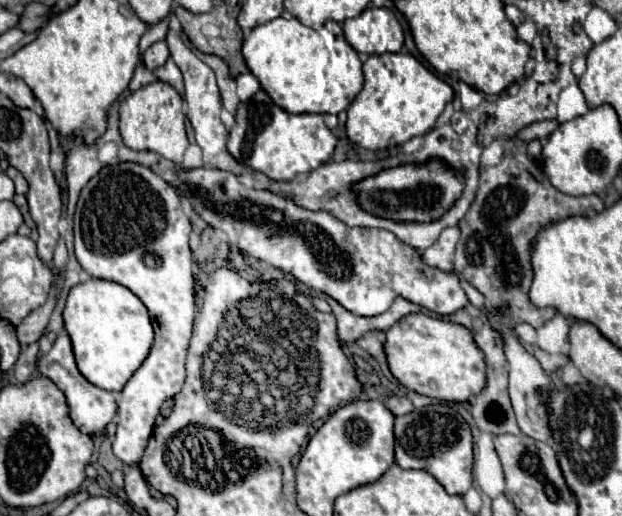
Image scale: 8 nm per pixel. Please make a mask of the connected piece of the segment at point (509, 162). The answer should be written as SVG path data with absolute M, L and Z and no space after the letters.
M520 139L508 141L502 161L492 167L480 167L480 187L476 193L476 199L472 207L468 209L468 215L460 221L460 241L456 245L456 257L454 257L454 267L464 275L468 283L472 283L494 307L508 305L510 315L514 323L530 323L534 329L544 325L544 321L550 321L558 315L554 307L540 309L530 303L528 291L532 285L532 265L530 265L530 253L534 239L540 229L564 221L574 215L596 215L604 209L604 201L598 195L584 195L584 197L572 197L556 191L544 171L540 169L538 163L528 159L526 155L526 143L520 143Z

